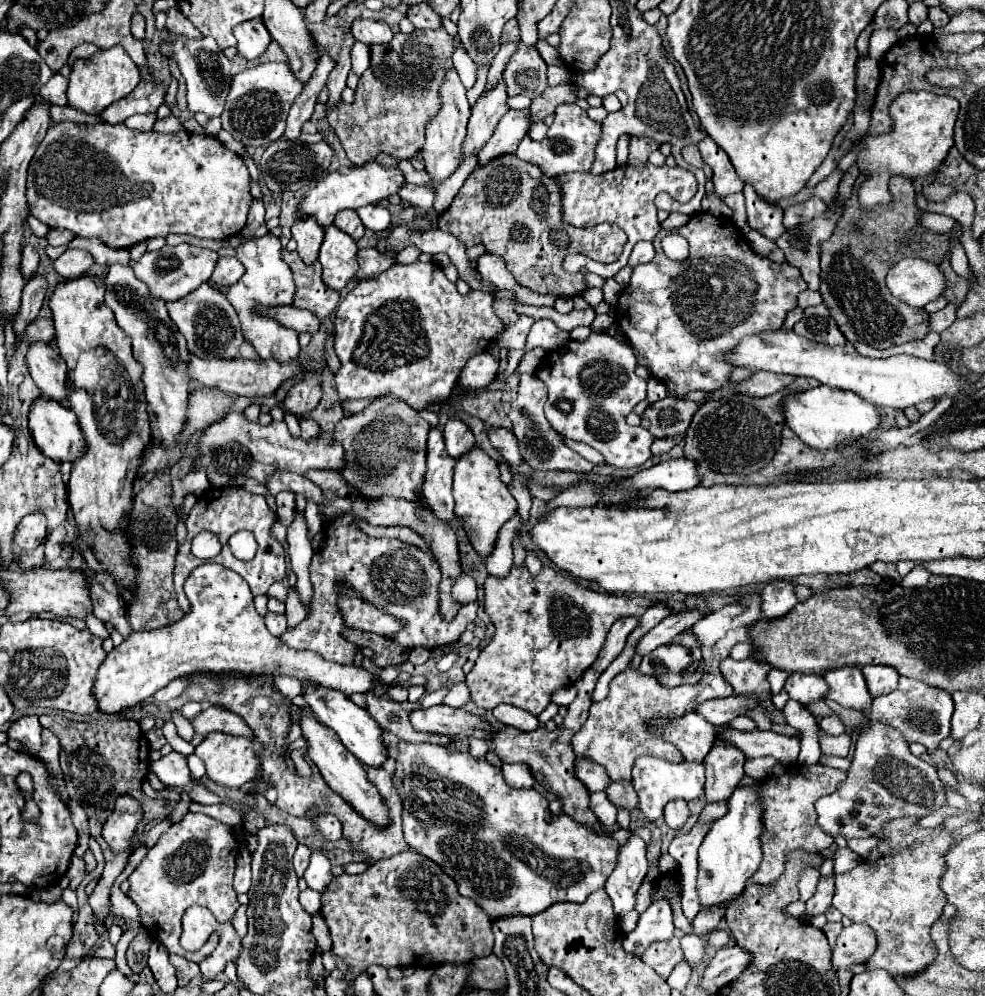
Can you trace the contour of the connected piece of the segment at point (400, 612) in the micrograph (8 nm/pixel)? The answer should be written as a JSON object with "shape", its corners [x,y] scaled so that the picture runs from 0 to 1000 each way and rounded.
{"shape":[[[350,514],[330,526],[330,548],[318,556],[316,562],[316,586],[318,586],[318,600],[316,600],[316,612],[314,618],[297,629],[291,631],[289,637],[285,637],[285,645],[299,653],[316,653],[326,657],[334,665],[342,667],[358,667],[358,661],[366,651],[362,647],[354,647],[346,639],[350,631],[348,616],[344,612],[344,586],[356,586],[360,594],[366,596],[371,604],[375,604],[381,610],[389,610],[391,614],[399,616],[403,622],[409,624],[407,633],[399,637],[395,643],[405,647],[411,653],[419,651],[444,651],[450,647],[458,647],[466,643],[466,639],[472,635],[474,627],[482,622],[486,604],[478,604],[468,608],[468,614],[454,624],[446,614],[446,584],[448,584],[448,572],[444,562],[427,552],[421,546],[409,544],[405,540],[377,540],[373,538],[364,526],[369,526],[369,520],[358,518],[356,514]]]}

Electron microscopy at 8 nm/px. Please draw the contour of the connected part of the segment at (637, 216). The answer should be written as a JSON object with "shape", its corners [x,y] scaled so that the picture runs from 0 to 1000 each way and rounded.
{"shape":[[[657,165],[655,171],[647,171],[643,167],[630,167],[622,173],[614,173],[614,175],[606,175],[606,177],[600,173],[582,173],[578,177],[568,177],[565,181],[572,189],[572,221],[576,221],[578,225],[588,227],[588,229],[604,227],[610,223],[622,223],[639,237],[635,251],[626,263],[618,265],[604,263],[604,261],[596,259],[594,255],[578,255],[572,261],[572,269],[576,273],[588,273],[590,269],[596,269],[596,267],[608,267],[608,269],[602,269],[602,273],[608,277],[614,277],[614,279],[624,277],[632,267],[637,267],[639,255],[649,241],[663,241],[669,235],[671,227],[667,223],[667,209],[663,205],[663,201],[669,193],[675,193],[675,191],[682,193],[685,201],[691,204],[702,201],[708,193],[708,181],[706,181],[704,173],[689,169],[689,167],[679,169],[679,167]]]}

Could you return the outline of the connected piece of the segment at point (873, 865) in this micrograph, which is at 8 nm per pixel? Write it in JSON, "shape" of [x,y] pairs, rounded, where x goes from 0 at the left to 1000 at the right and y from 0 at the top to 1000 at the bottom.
{"shape":[[[923,821],[907,823],[907,827],[890,839],[898,839],[898,843],[874,869],[848,880],[846,910],[866,926],[878,926],[890,936],[892,950],[880,964],[882,974],[894,972],[905,980],[927,978],[933,976],[935,970],[943,970],[949,958],[943,934],[961,908],[961,900],[953,892],[953,882],[959,876],[959,851],[968,849],[970,843],[965,835],[955,833],[955,829],[935,833],[931,825]]]}

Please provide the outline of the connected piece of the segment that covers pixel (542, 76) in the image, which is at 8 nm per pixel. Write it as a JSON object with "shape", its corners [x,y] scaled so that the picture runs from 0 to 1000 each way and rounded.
{"shape":[[[531,42],[527,44],[527,50],[519,56],[519,60],[513,68],[513,84],[515,84],[517,96],[533,94],[541,100],[553,92],[553,88],[555,88],[555,64],[543,46],[533,46]]]}

